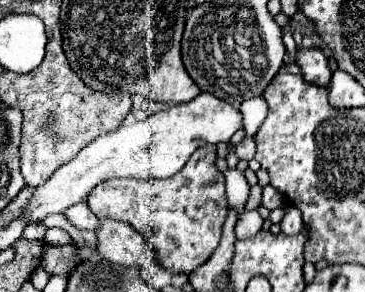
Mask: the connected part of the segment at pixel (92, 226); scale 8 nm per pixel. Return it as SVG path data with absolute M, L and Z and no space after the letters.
M79 202L71 208L67 208L63 214L77 230L97 230L97 226L99 226L99 218L91 212L87 202Z

